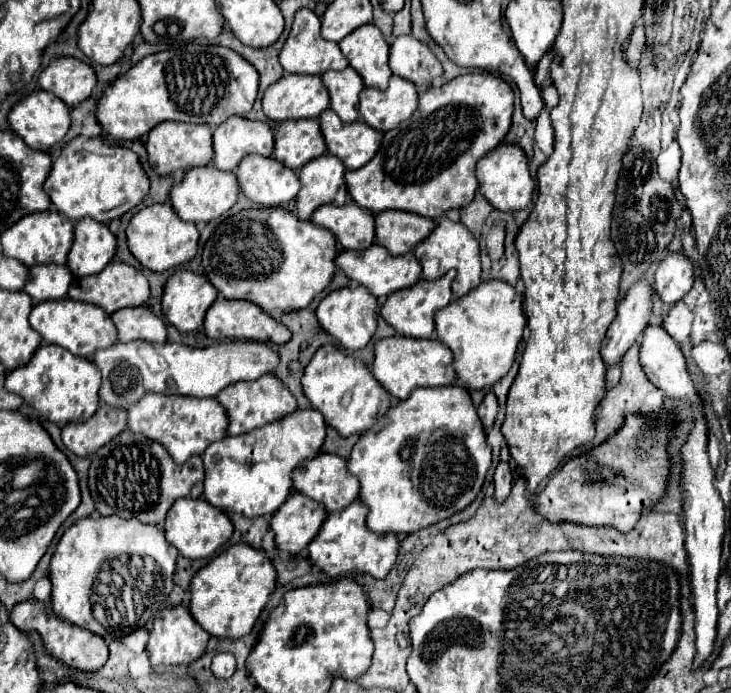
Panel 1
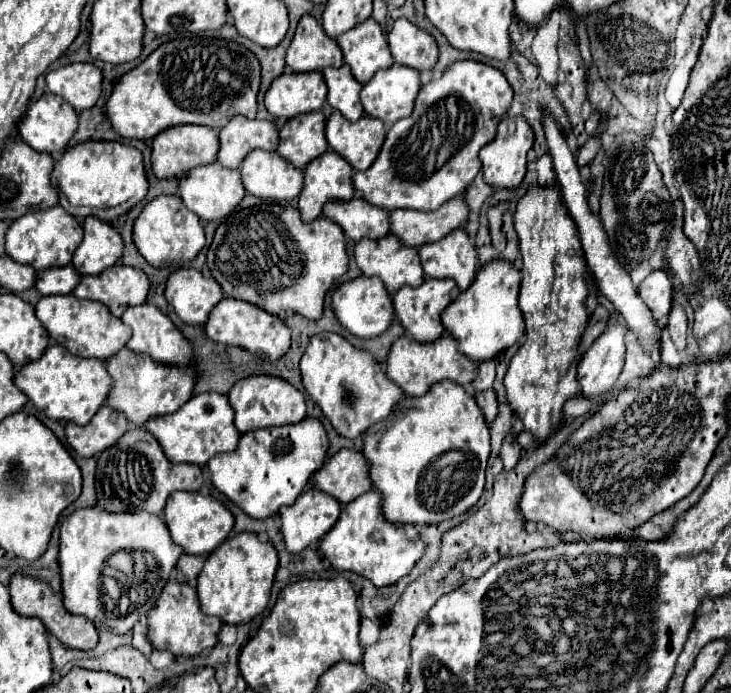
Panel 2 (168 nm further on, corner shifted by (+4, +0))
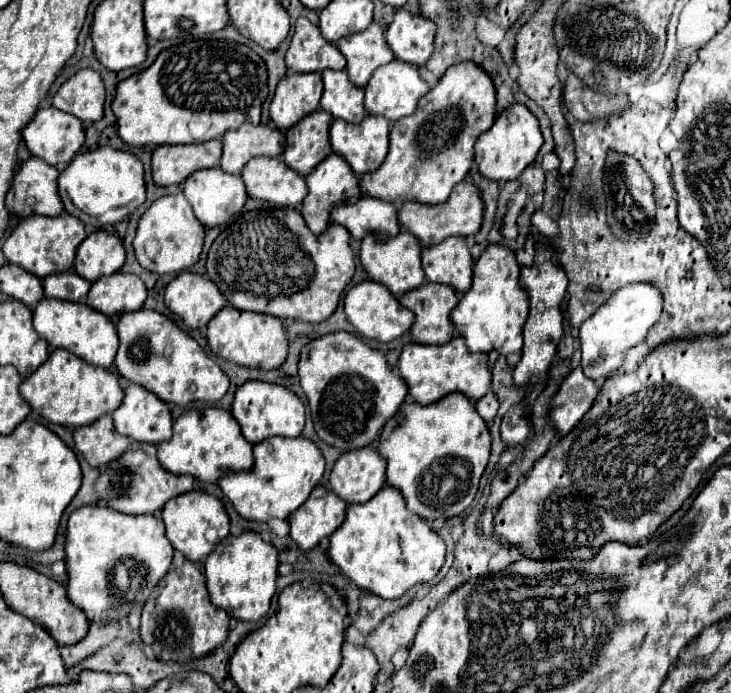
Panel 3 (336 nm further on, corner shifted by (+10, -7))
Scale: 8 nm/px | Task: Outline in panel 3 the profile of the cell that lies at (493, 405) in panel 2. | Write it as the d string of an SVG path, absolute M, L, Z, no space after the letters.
M487 392L481 400L475 402L475 408L479 412L479 416L491 424L491 420L497 416L497 408L499 408L499 402L497 402L497 396L493 392Z

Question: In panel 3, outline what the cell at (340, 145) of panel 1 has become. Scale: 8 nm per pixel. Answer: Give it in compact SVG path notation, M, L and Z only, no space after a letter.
M367 116L361 124L333 120L329 130L331 148L357 176L373 172L385 160L389 148L389 122L381 116Z

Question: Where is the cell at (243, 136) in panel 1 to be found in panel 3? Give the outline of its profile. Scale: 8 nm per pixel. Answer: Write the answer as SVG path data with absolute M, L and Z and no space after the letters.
M243 124L223 136L221 168L229 174L241 174L243 166L253 156L281 156L285 136L279 128L269 124Z

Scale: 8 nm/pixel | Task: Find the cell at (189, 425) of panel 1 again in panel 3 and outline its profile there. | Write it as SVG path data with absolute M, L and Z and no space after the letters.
M191 408L173 422L173 436L157 444L159 462L173 474L191 474L203 482L217 482L227 472L241 472L253 466L251 444L243 440L233 414L223 408Z

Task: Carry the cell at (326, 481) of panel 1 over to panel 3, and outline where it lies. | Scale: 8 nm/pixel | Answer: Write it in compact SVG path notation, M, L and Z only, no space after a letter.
M365 446L359 450L349 450L339 456L329 476L331 492L345 500L347 504L365 504L385 486L385 460L375 452L373 446Z

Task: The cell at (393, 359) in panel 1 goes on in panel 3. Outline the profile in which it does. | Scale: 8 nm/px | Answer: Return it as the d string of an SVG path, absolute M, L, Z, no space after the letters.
M457 334L453 336L451 342L443 346L425 346L425 344L415 344L415 342L405 344L399 354L397 368L399 368L399 376L405 380L409 388L409 396L421 406L437 402L439 398L451 392L461 392L471 400L479 400L491 384L487 356L471 354L465 348L465 342L461 340L461 336Z

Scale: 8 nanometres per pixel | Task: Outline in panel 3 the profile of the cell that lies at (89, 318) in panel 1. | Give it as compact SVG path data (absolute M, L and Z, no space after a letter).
M39 300L33 310L33 326L51 348L63 348L91 366L109 368L119 348L119 336L109 318L89 308L87 304L69 304L65 300Z

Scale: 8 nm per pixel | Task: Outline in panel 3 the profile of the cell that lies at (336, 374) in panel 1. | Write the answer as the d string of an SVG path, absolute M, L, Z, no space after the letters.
M331 332L317 340L311 340L301 352L299 378L311 408L311 418L317 436L343 452L373 444L383 424L399 410L401 402L407 396L405 382L401 382L401 378L389 368L385 356L379 350L373 350L367 344L363 344L359 338L351 336L349 332Z

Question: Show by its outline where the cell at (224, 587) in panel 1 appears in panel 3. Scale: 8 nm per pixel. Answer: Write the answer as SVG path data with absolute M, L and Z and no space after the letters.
M241 532L239 536L227 536L205 560L207 592L215 608L221 608L229 618L255 622L269 612L271 598L275 594L277 578L277 550L261 538L257 532Z

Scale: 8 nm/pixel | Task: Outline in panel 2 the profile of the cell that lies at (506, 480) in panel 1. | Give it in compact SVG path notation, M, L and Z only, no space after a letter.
M509 433L507 437L505 437L505 441L503 441L503 447L501 447L501 459L503 459L503 469L505 471L509 471L509 469L513 469L515 465L517 465L517 461L519 461L519 457L521 457L521 445L517 443L517 439L515 439L515 435L513 433Z

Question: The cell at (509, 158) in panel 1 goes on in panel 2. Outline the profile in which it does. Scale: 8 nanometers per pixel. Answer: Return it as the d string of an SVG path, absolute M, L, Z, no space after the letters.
M505 117L499 127L495 139L481 149L481 161L483 161L483 177L493 187L517 187L525 177L527 167L527 153L533 147L533 129L527 125L527 119L523 117Z

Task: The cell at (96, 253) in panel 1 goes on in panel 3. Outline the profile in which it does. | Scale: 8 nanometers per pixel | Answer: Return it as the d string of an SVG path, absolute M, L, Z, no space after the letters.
M105 230L91 232L77 248L75 272L89 282L115 274L125 262L125 248L119 236Z

